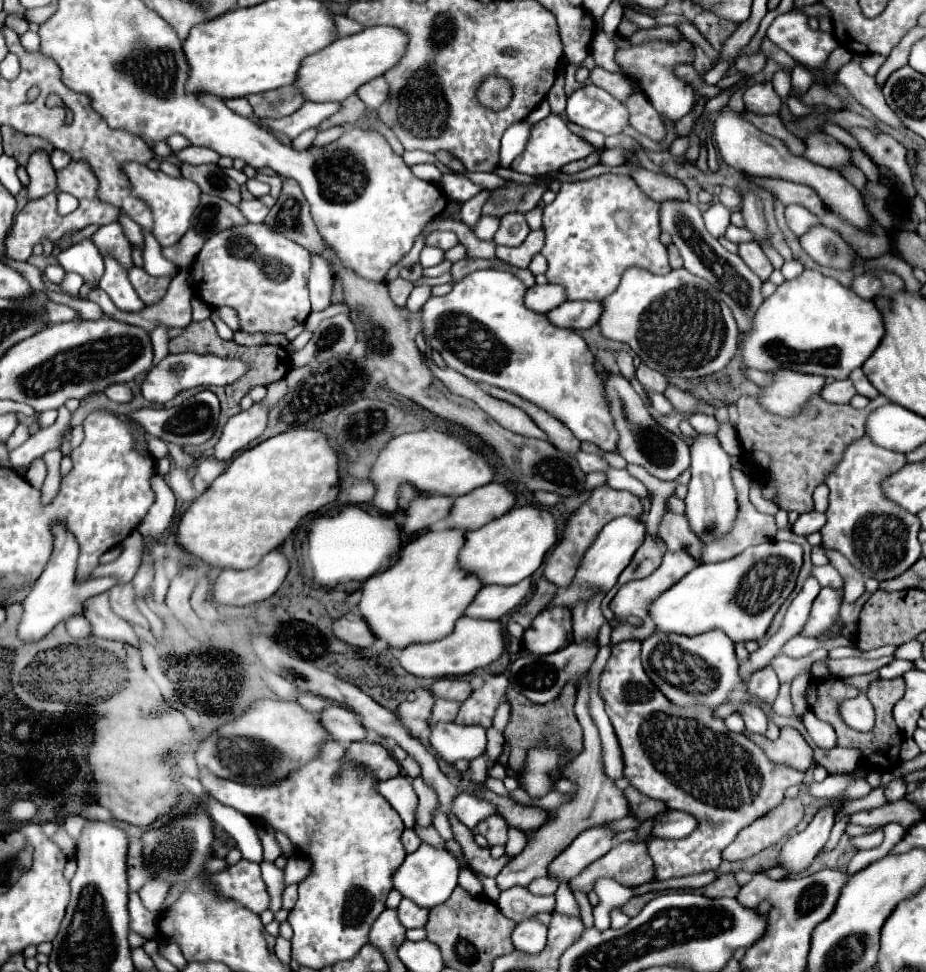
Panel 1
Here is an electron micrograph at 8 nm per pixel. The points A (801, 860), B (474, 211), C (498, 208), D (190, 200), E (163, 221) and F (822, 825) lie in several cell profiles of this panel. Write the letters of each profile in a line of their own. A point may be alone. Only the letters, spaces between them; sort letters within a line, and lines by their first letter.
A F
B
C
D E

